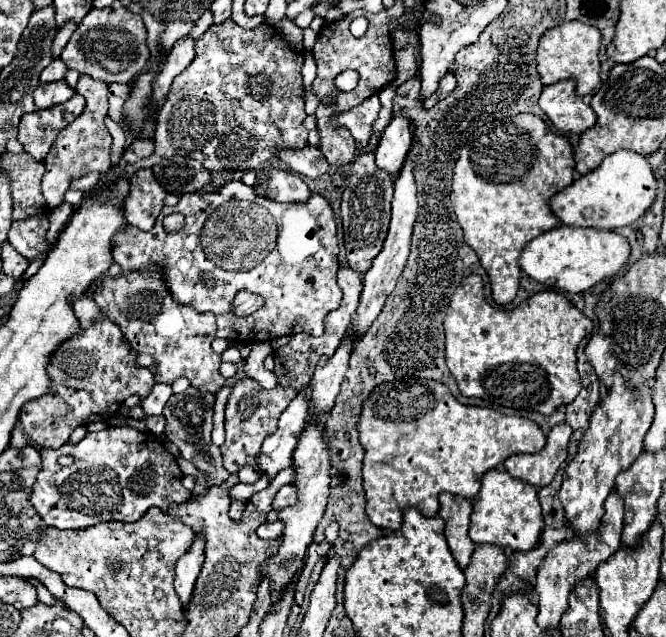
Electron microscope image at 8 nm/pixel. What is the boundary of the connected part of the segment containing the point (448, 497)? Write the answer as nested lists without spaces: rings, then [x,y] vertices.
[[[440,493],[438,499],[440,499],[438,515],[446,523],[446,539],[448,539],[450,551],[458,561],[460,569],[464,569],[470,563],[472,551],[474,551],[474,543],[468,537],[472,505],[468,499],[452,493]]]

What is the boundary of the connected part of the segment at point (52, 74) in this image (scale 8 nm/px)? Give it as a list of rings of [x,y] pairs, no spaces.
[[[54,59],[42,73],[40,73],[40,81],[42,83],[52,83],[52,81],[60,81],[64,79],[64,73],[66,73],[66,65],[62,59]]]

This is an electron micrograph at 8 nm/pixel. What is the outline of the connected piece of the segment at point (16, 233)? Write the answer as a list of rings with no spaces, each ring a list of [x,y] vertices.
[[[46,213],[40,217],[28,217],[24,221],[14,221],[8,233],[10,245],[24,255],[28,261],[34,261],[44,251],[50,251],[52,245],[46,241],[48,217]]]

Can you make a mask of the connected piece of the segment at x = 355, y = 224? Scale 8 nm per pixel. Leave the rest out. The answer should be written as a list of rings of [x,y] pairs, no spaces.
[[[360,153],[352,163],[352,173],[348,175],[348,187],[342,193],[342,225],[346,243],[346,261],[350,269],[366,273],[372,261],[384,245],[390,223],[390,201],[392,201],[392,177],[380,171],[374,163],[374,153]]]

